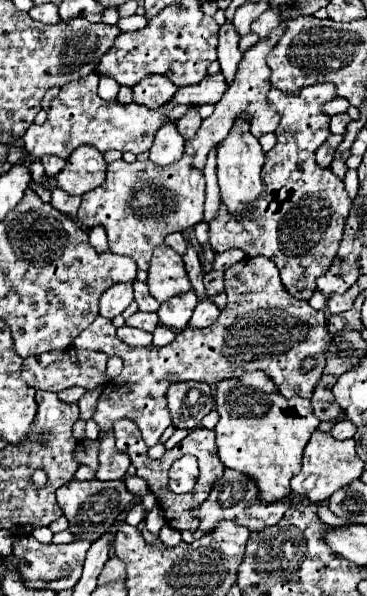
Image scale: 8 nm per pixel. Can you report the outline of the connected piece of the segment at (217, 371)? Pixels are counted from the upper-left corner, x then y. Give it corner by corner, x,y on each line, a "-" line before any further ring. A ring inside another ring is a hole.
246,256
242,262
230,266
224,272
224,288
228,304
218,320
208,328
184,328
168,346
130,348
118,340
114,324
102,316
74,338
74,348
102,350
108,356
120,356
124,360
120,376
110,380
98,398
100,402
92,420
98,424
100,432
108,432
116,420
128,418
140,428
146,446
154,446
170,426
170,410
164,404
164,396
174,382
200,380
218,384
226,378
238,378
248,370
262,370
278,386
284,398
312,396
312,390
322,376
324,350
330,342
326,312
314,310
306,300
290,296
286,288
282,288
278,268
264,256
-
306,358
316,362
310,372
300,368

